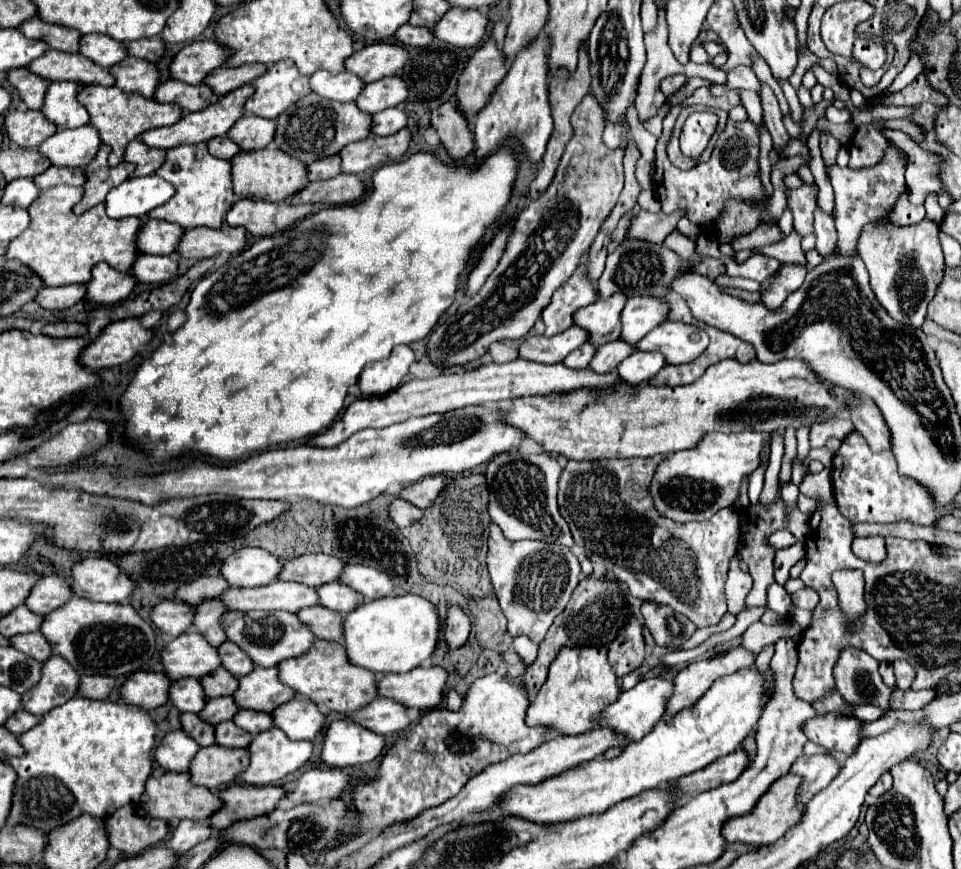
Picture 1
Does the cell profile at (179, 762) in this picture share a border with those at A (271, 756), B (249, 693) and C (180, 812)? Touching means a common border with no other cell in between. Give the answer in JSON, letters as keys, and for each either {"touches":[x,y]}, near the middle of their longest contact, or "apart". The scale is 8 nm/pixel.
{"A":"apart","B":"apart","C":{"touches":[177,771]}}

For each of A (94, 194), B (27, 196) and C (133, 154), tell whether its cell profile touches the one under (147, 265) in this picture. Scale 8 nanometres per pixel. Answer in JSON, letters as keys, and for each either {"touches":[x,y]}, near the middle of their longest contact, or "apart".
{"A":"apart","B":"apart","C":"apart"}

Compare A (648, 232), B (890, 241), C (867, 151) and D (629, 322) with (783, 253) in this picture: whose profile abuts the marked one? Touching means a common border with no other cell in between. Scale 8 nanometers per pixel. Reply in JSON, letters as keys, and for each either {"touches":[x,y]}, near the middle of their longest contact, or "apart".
{"A":"apart","B":"apart","C":"apart","D":"apart"}

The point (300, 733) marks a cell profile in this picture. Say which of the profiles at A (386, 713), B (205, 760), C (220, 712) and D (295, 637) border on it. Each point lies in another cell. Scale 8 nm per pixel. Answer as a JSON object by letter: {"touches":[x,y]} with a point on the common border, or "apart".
{"A":"apart","B":"apart","C":"apart","D":"apart"}

